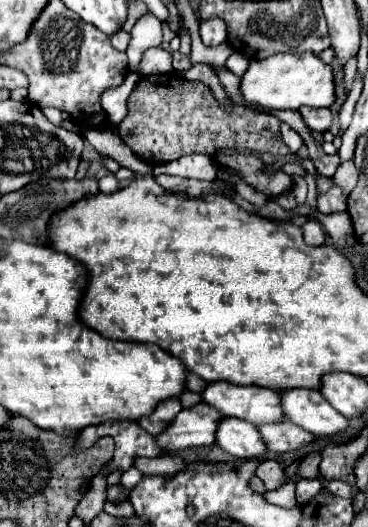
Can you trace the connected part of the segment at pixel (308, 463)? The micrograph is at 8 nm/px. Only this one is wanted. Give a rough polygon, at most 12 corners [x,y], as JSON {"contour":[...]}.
{"contour":[[321,451],[309,453],[299,467],[299,475],[315,479]]}

